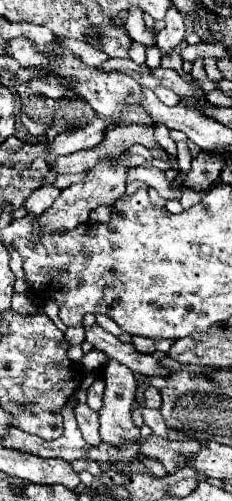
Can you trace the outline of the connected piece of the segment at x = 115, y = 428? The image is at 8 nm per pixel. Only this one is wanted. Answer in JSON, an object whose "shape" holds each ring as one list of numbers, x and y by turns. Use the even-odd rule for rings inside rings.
{"shape":[[108,360,102,366,102,378,106,382,104,406,100,408,102,442,124,444,128,440,138,440,140,430,132,420,132,404,138,382,132,370,116,360]]}

